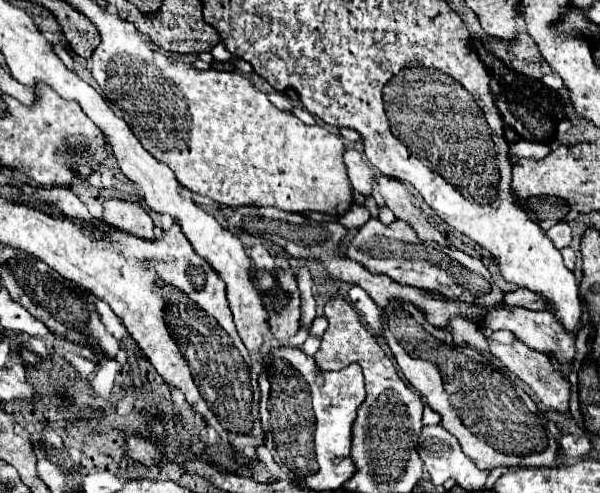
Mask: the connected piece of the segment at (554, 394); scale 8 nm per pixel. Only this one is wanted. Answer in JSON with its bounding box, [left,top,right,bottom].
[486,338,570,412]

